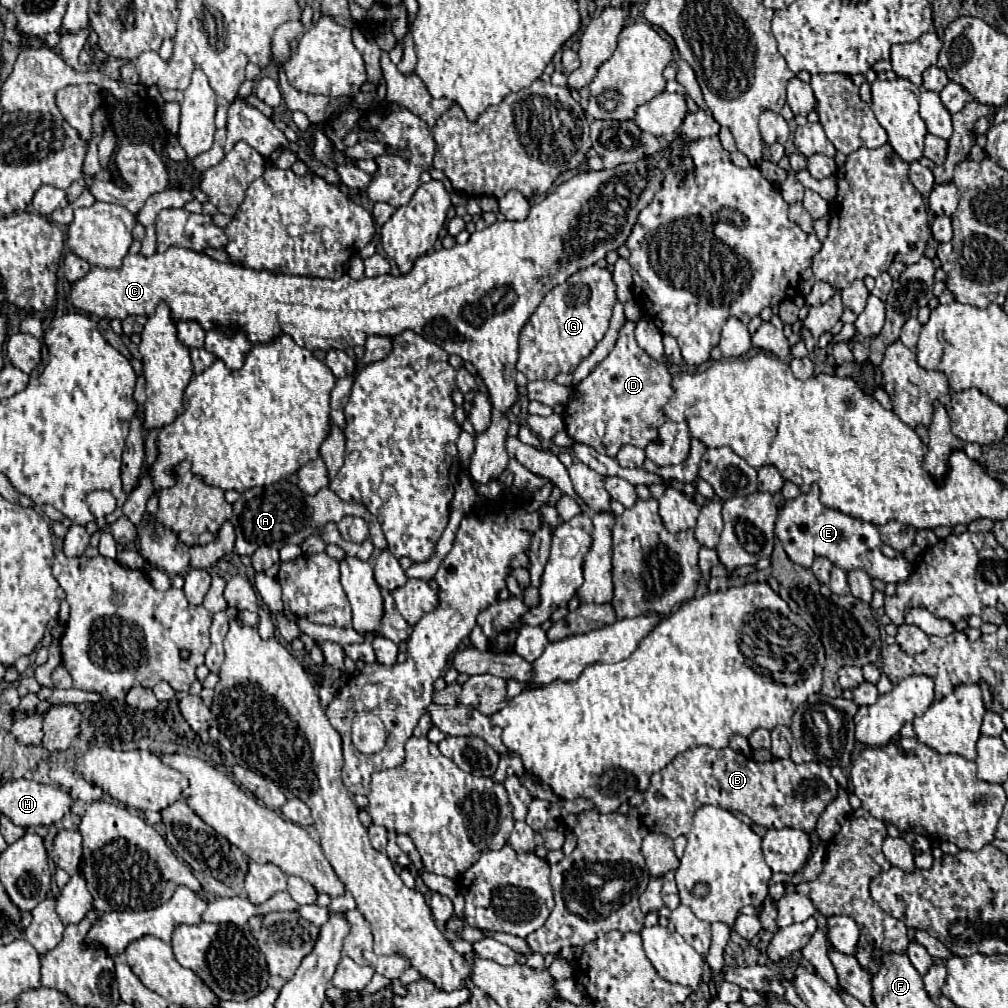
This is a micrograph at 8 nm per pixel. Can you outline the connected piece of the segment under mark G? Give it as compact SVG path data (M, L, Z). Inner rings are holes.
M588 266L572 274L564 284L554 286L520 330L516 368L528 380L554 380L560 372L572 374L574 368L604 338L612 308L616 302L616 284L606 268Z

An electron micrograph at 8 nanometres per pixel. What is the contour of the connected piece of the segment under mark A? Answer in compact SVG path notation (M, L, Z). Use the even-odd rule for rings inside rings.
M276 482L266 488L250 488L242 494L238 502L234 502L234 528L236 528L236 544L234 552L238 556L252 556L252 552L260 546L282 548L284 544L302 544L310 534L320 530L328 522L340 522L344 514L360 516L368 522L372 532L372 544L376 550L386 550L386 538L382 534L380 522L362 506L354 502L342 502L330 488L322 488L318 494L308 496L296 484Z

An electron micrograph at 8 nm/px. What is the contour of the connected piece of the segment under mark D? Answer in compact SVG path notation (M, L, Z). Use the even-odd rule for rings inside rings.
M634 322L622 326L614 350L574 388L574 396L562 412L568 436L606 456L616 456L624 444L646 448L658 436L658 426L666 422L662 406L674 394L668 368L636 344L634 326Z

